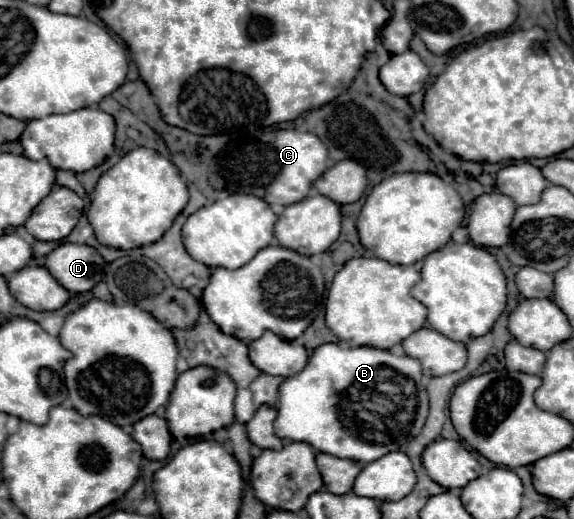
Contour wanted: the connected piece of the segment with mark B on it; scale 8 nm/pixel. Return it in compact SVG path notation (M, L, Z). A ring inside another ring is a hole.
M318 346L312 352L306 368L298 372L298 376L286 378L280 384L278 396L278 416L274 420L274 432L278 438L306 442L318 452L326 452L338 458L350 458L364 464L378 460L386 452L400 450L404 442L410 442L414 436L420 434L428 416L428 394L422 384L420 362L412 356L394 356L388 350L370 346Z

